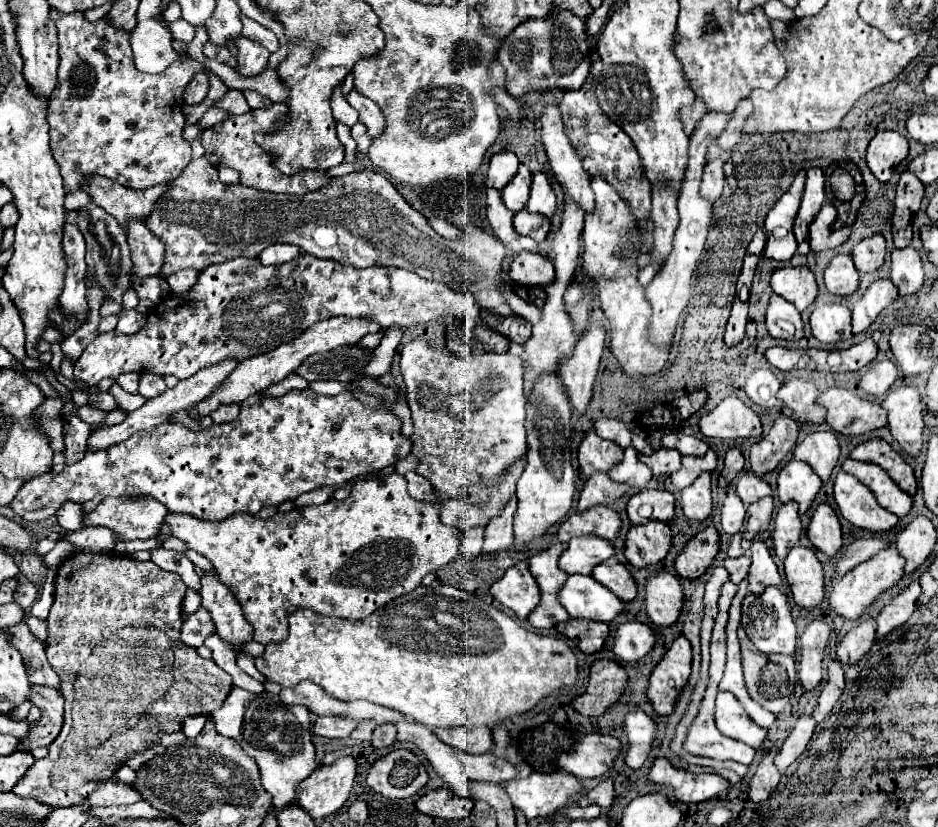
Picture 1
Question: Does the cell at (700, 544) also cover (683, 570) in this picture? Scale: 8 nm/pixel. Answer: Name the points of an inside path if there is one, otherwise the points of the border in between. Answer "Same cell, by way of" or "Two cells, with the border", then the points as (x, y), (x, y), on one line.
Same cell, by way of (691, 558)

